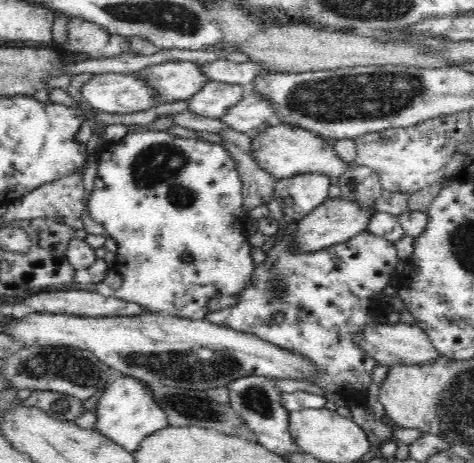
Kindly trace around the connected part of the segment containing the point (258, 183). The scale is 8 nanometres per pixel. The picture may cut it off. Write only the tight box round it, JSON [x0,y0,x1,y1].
[221,141,275,212]

